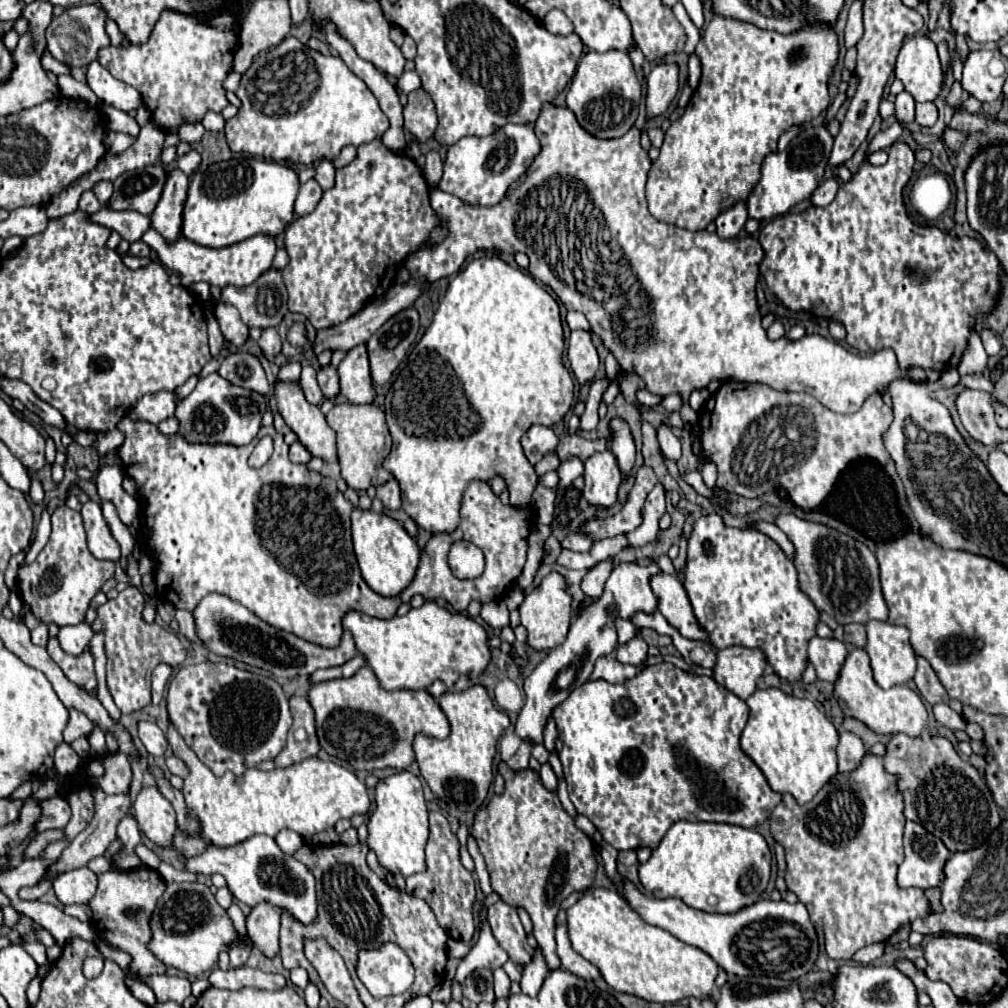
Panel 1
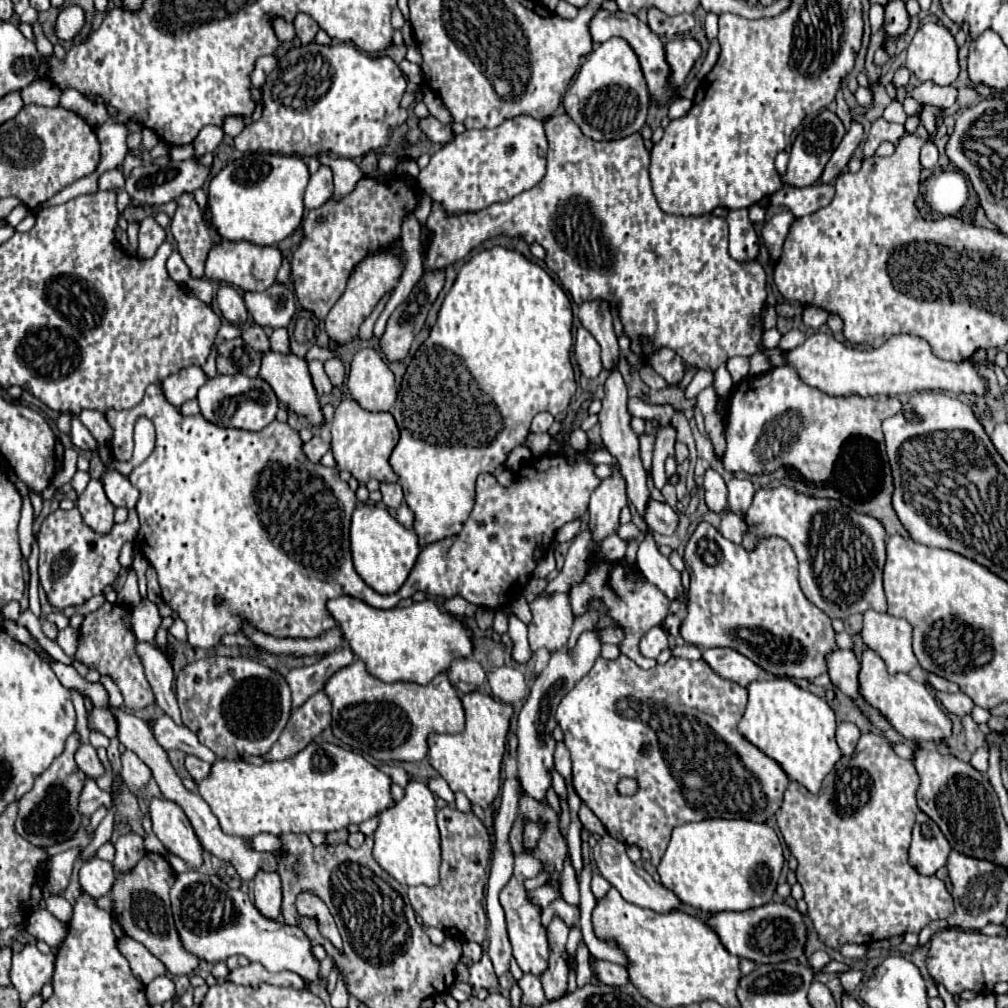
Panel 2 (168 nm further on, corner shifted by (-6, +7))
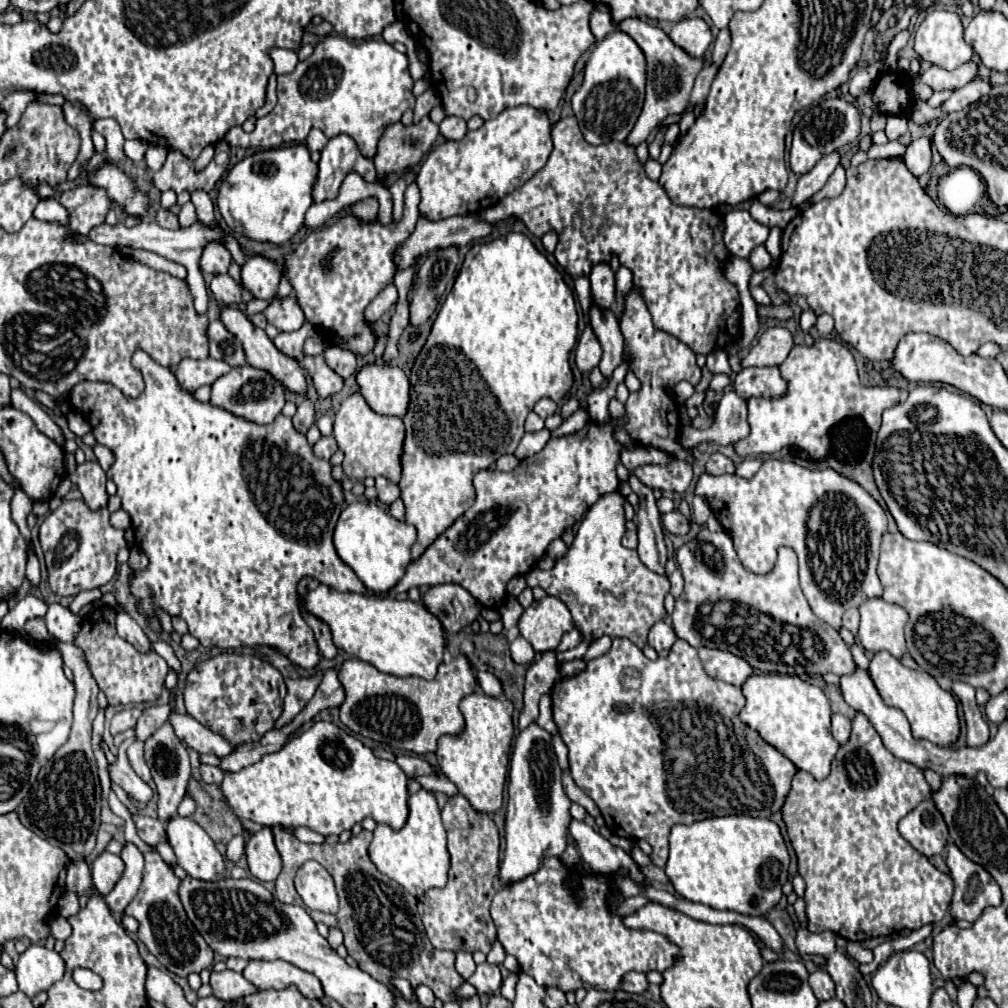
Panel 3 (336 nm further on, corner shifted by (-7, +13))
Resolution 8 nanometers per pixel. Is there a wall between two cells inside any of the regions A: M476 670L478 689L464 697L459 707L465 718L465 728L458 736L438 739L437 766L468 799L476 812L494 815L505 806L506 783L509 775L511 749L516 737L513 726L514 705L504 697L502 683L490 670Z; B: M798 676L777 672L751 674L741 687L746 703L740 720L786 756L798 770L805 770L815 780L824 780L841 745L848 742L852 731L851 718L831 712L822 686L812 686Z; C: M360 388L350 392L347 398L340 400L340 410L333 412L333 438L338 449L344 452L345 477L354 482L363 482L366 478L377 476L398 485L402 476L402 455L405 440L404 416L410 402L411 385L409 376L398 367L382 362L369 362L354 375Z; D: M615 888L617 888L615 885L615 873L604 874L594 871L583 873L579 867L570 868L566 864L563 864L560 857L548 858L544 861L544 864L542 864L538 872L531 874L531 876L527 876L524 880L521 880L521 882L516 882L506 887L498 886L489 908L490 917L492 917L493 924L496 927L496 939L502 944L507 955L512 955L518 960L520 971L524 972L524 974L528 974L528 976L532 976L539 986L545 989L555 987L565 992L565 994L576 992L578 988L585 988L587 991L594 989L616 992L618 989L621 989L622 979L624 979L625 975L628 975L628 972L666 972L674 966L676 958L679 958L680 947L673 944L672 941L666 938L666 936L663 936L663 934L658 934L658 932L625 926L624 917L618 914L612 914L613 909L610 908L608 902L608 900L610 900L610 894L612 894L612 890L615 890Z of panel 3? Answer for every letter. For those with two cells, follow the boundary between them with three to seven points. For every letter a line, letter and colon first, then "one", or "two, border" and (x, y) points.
A: two, border (478, 688), (494, 697), (503, 696)
B: two, border (832, 712), (830, 716), (830, 733), (841, 744)
C: two, border (357, 390), (377, 413), (393, 415), (402, 419)
D: one

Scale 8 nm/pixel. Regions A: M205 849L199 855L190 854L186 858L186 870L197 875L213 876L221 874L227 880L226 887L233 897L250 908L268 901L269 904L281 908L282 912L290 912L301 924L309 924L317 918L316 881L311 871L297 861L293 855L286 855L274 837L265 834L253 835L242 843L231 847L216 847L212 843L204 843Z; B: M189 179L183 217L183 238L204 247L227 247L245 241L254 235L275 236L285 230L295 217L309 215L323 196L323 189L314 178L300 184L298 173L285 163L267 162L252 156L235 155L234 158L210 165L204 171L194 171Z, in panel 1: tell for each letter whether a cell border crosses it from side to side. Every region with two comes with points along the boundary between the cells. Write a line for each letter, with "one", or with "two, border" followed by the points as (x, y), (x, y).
A: one
B: two, border (300, 184), (293, 203), (293, 213), (295, 216)

